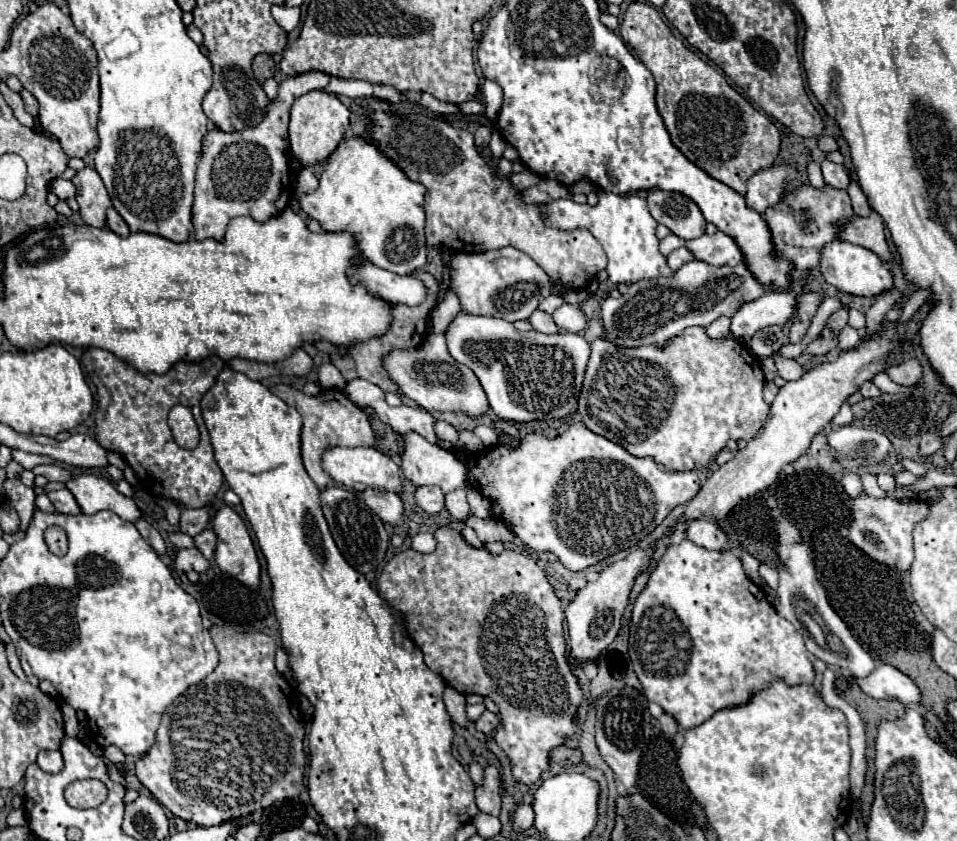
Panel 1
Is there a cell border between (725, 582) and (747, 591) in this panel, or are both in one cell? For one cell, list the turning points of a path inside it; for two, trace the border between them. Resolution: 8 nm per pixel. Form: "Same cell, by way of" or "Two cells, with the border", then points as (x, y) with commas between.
Same cell, by way of (736, 588)

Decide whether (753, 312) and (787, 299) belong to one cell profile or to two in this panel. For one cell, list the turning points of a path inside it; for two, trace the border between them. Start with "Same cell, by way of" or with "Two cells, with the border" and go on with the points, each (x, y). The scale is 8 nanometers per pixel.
Same cell, by way of (770, 306)

